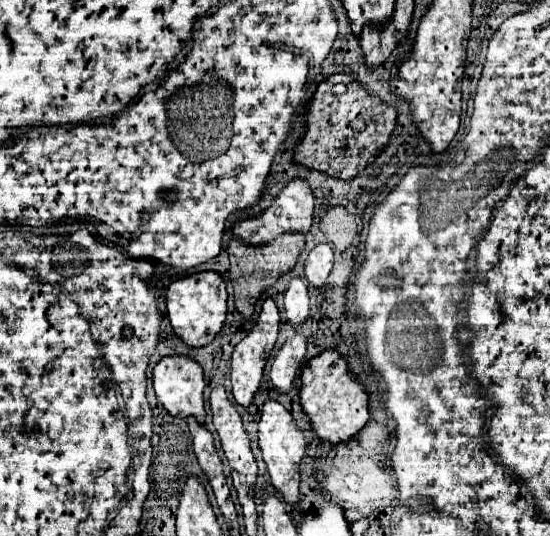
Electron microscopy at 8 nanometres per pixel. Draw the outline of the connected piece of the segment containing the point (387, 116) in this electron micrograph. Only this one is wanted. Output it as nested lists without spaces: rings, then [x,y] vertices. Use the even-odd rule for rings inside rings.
[[[336,74],[322,82],[314,92],[306,108],[306,134],[296,146],[292,160],[332,178],[352,180],[386,148],[394,126],[396,110],[392,106],[370,96],[350,76]]]

